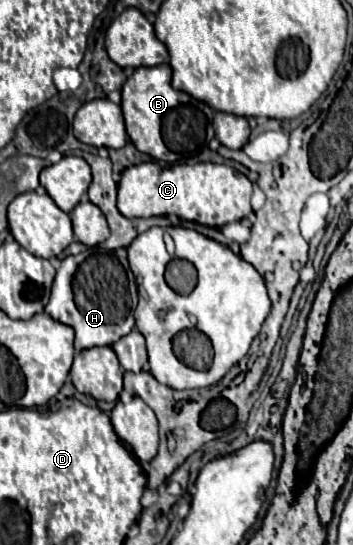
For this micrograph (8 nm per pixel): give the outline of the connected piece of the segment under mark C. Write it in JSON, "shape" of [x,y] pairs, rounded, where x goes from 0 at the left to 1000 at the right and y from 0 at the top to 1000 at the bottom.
{"shape":[[[405,297],[348,312],[331,347],[331,382],[360,400],[422,400],[496,393],[518,404],[626,418],[700,400],[711,385],[717,338],[700,323],[640,301],[601,297],[493,299],[465,308],[445,297]]]}

